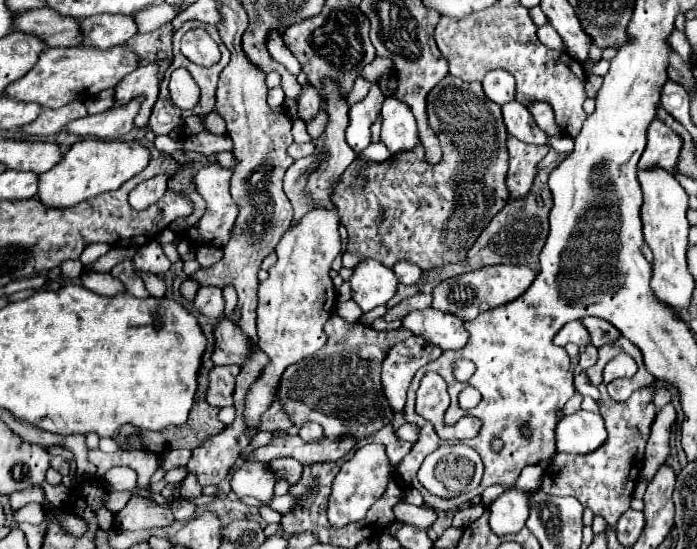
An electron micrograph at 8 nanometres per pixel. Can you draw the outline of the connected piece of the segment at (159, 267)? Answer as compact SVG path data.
M150 241L138 249L134 255L134 267L136 271L144 273L154 273L154 275L164 275L170 269L170 261L164 255L162 247L156 241Z

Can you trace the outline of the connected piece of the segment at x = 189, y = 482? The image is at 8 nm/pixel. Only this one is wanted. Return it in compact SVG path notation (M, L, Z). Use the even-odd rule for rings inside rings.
M188 473L188 477L182 481L182 489L180 489L184 499L192 499L192 497L200 497L202 495L202 487L198 485L196 477L192 473Z

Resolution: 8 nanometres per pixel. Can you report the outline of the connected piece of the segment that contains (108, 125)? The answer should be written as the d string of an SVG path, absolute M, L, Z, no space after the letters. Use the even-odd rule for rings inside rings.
M134 99L124 107L112 107L100 115L86 115L78 121L66 125L66 133L80 135L80 137L96 137L96 139L120 139L126 135L134 125L134 117L140 109L140 101Z

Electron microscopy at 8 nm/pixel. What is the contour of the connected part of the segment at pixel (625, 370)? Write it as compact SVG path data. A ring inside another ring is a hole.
M620 353L612 361L608 361L608 365L604 367L603 381L598 387L600 389L598 407L600 407L600 415L608 431L606 445L582 457L570 457L568 453L556 453L552 459L552 465L548 467L548 471L544 471L542 485L540 485L544 493L576 497L584 507L590 507L596 515L602 515L610 527L614 527L620 515L630 509L636 479L644 465L644 447L650 435L650 425L656 415L656 407L652 405L654 385L636 391L624 403L616 403L607 392L607 385L613 379L630 378L636 372L636 362L626 353Z

